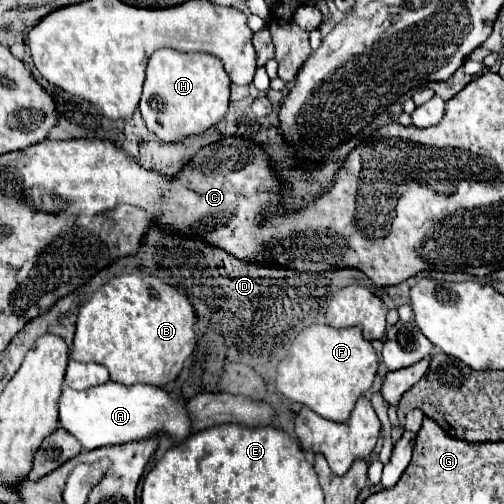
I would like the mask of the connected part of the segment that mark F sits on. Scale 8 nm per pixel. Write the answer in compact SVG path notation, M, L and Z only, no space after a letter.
M311 324L305 330L301 330L295 340L291 342L287 354L283 360L277 364L277 378L275 378L275 388L289 400L299 402L319 416L333 420L333 422L345 422L357 402L359 396L363 396L377 374L377 354L371 346L369 340L361 336L361 328L331 328L327 324Z

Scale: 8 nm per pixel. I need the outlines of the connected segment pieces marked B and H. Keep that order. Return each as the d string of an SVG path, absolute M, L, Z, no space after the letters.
M143 272L121 274L79 308L71 358L105 366L113 382L165 386L177 378L195 352L193 324L195 310L175 286Z
M159 48L147 62L139 110L147 128L159 140L177 142L205 132L227 114L229 84L231 80L219 58L211 54L183 54L171 48Z

